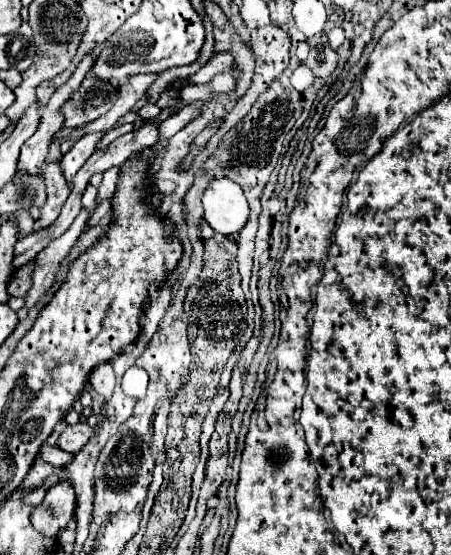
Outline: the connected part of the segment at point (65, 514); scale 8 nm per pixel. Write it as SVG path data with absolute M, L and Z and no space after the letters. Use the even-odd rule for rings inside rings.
M57 482L51 486L43 498L43 502L33 510L31 524L49 538L57 538L57 534L69 524L73 518L73 488L69 482ZM49 514L49 520L45 520Z

